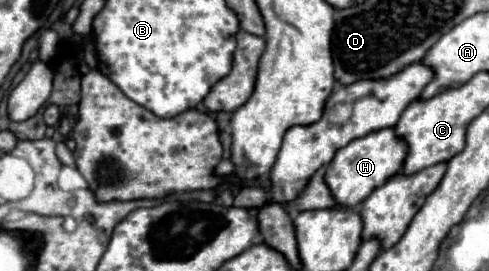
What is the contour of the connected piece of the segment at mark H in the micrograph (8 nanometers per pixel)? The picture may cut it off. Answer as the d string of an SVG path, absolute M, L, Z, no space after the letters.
M394 128L378 130L364 138L356 138L354 142L350 142L342 150L338 150L338 154L326 166L324 182L338 206L354 208L364 198L368 198L372 194L372 190L380 188L386 180L396 176L402 170L404 158L406 158L406 142L402 142L394 134Z

